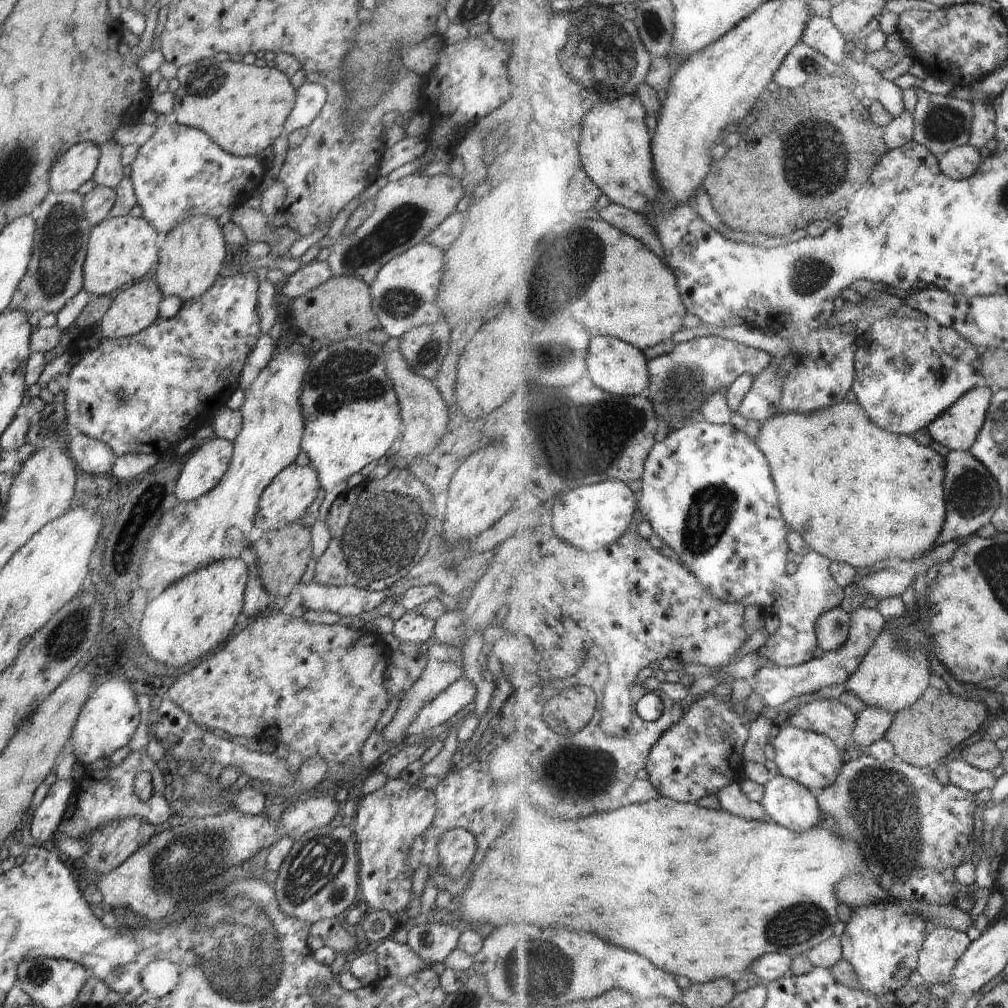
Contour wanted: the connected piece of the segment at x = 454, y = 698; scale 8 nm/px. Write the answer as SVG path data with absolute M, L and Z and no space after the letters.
M467 677L459 678L441 692L436 698L432 699L430 704L422 707L418 712L416 720L408 726L407 736L410 734L420 734L435 728L445 726L458 713L474 700L476 696L476 687Z

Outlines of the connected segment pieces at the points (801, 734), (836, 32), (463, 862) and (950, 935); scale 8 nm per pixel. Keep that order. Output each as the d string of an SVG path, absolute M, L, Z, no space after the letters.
M791 724L778 728L772 743L779 772L808 786L818 797L828 786L838 782L838 778L842 778L842 770L846 768L847 761L841 747L830 736L813 730L800 730Z
M813 16L802 41L822 51L822 54L833 59L840 66L846 58L850 58L846 53L848 38L832 17Z
M456 827L452 830L448 830L440 842L438 842L438 858L440 858L440 867L444 866L444 872L450 876L450 878L460 878L462 874L467 872L467 868L470 867L472 858L476 854L476 840L474 836L470 834L466 829Z
M946 926L936 927L926 936L916 969L928 986L946 985L954 978L954 969L972 945L968 932Z

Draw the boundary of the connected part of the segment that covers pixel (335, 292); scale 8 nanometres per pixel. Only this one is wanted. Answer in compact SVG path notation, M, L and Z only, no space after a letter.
M332 276L318 288L292 301L294 320L298 318L296 324L314 340L326 338L328 342L340 342L381 327L374 316L371 302L370 287L362 279Z

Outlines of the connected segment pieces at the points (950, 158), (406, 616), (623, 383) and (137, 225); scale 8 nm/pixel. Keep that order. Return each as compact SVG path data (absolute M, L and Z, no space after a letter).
M970 144L950 150L940 160L942 170L950 178L962 180L973 177L981 169L985 158L980 154L978 147Z
M406 611L393 626L394 636L406 644L422 644L430 640L436 622L414 611Z
M612 336L592 338L588 354L586 354L586 370L599 387L620 396L634 397L645 394L653 381L649 360L644 351L620 338L612 338Z
M108 217L90 230L88 248L83 264L83 290L90 296L107 296L117 293L124 284L140 280L150 270L158 266L158 247L156 246L157 230L150 226L144 217Z

